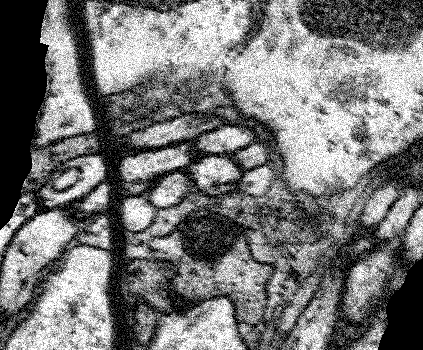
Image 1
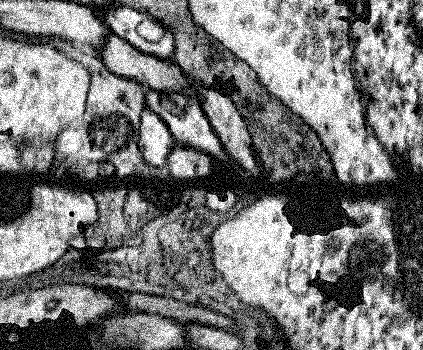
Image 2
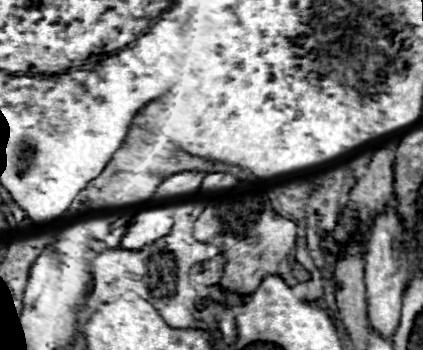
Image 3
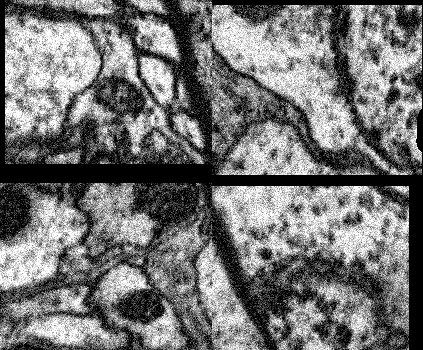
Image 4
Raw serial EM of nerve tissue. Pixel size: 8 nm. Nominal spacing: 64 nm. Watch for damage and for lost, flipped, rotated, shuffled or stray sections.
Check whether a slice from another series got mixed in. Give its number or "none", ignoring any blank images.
none

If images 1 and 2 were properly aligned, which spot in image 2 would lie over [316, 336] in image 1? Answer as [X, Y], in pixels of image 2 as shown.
[97, 310]

